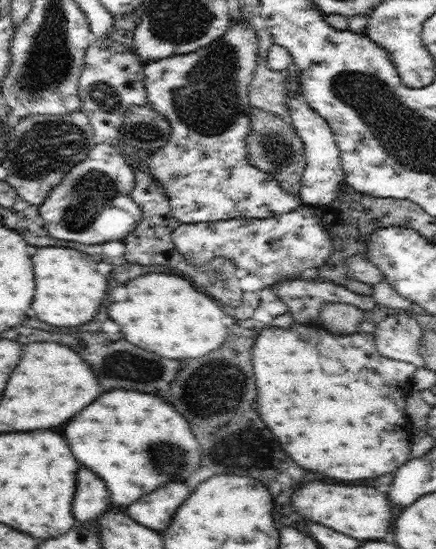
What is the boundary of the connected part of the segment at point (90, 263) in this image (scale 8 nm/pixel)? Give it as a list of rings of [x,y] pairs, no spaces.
[[[41,247],[33,255],[33,265],[35,265],[35,299],[31,309],[41,321],[55,327],[75,327],[89,323],[93,319],[105,297],[107,279],[91,277],[101,273],[97,273],[97,263],[89,255],[65,247]]]

